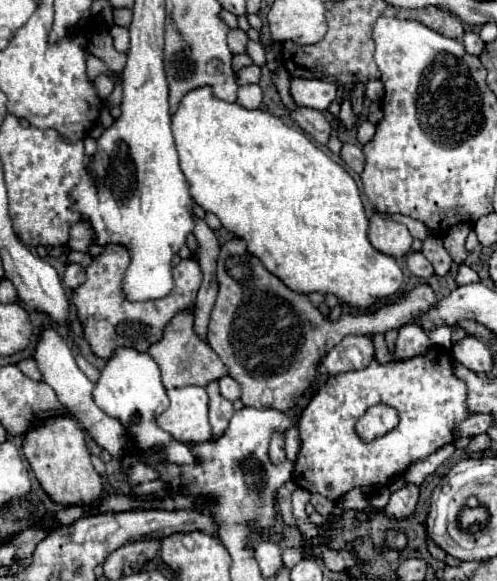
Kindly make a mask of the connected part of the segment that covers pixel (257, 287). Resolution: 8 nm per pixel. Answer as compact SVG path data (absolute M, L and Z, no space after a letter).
M235 237L227 241L221 247L219 259L217 259L217 279L219 279L219 295L215 301L215 307L211 311L211 323L209 323L209 345L211 349L219 355L219 359L225 363L229 375L241 385L241 401L245 407L261 407L261 393L269 389L273 393L273 405L275 409L287 411L293 407L301 393L315 381L317 375L317 365L321 361L321 355L327 353L335 343L341 341L343 335L347 333L363 333L363 335L377 335L377 333L387 333L391 329L401 329L403 325L413 323L411 317L415 313L423 313L427 305L435 303L435 293L431 285L423 283L415 287L409 295L401 297L395 303L389 303L373 313L361 313L361 315L343 315L341 321L331 323L327 321L317 307L311 305L307 295L291 291L279 277L269 273L263 263L247 251L247 245L243 239Z

